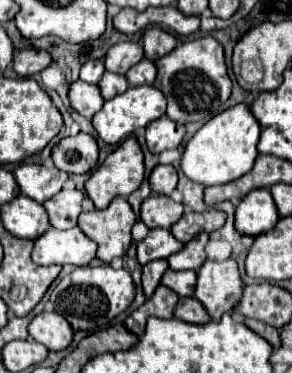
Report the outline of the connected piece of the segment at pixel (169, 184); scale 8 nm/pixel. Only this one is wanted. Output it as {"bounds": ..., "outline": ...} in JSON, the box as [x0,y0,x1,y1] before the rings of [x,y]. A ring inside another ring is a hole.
{"bounds":[150,165,178,195],"outline":[[[156,165],[154,171],[150,173],[150,189],[154,193],[170,195],[176,189],[178,183],[178,173],[172,165]]]}

